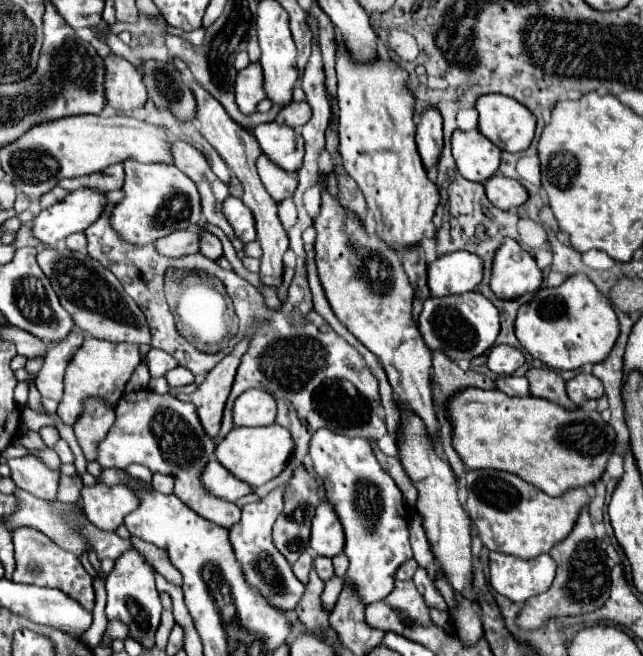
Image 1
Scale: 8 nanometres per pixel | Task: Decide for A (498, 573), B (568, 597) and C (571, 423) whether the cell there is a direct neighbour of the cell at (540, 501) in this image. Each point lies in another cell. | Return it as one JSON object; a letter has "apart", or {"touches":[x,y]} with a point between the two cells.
{"A":{"touches":[518,557]},"B":{"touches":[569,533]},"C":{"touches":[527,481]}}

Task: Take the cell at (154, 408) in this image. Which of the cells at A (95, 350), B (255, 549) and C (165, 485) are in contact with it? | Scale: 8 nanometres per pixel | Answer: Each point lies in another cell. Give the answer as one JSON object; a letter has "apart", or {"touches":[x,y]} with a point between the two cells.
{"A":{"touches":[119,399]},"B":{"touches":[239,519]},"C":{"touches":[167,475]}}

